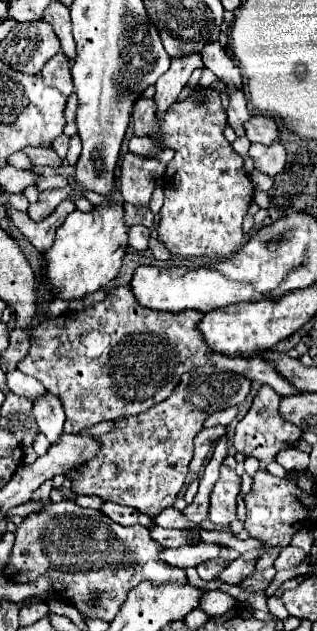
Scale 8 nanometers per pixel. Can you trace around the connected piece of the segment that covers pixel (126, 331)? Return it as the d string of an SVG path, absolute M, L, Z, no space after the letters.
M127 285L115 287L107 293L105 301L85 311L63 313L35 325L31 329L31 349L19 363L19 371L39 379L47 391L61 399L67 415L65 433L79 433L107 419L139 415L165 401L175 389L173 357L181 365L187 359L197 363L199 357L207 355L217 369L243 375L249 381L267 383L283 397L301 393L261 355L221 357L209 351L195 329L199 317L203 317L203 313L191 309L165 313L139 307Z

